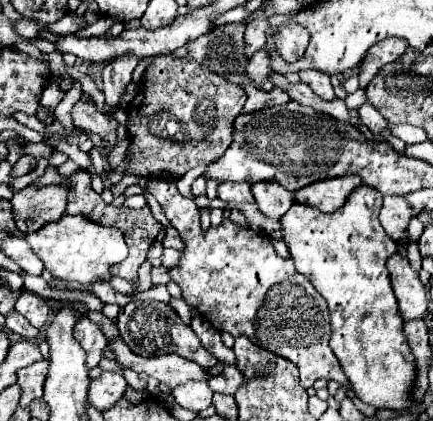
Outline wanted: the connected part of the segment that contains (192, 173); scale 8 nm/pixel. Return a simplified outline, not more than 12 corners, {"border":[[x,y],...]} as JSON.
{"border":[[200,165],[177,179],[178,191],[187,198],[194,199],[192,182],[204,176],[206,165]]}

